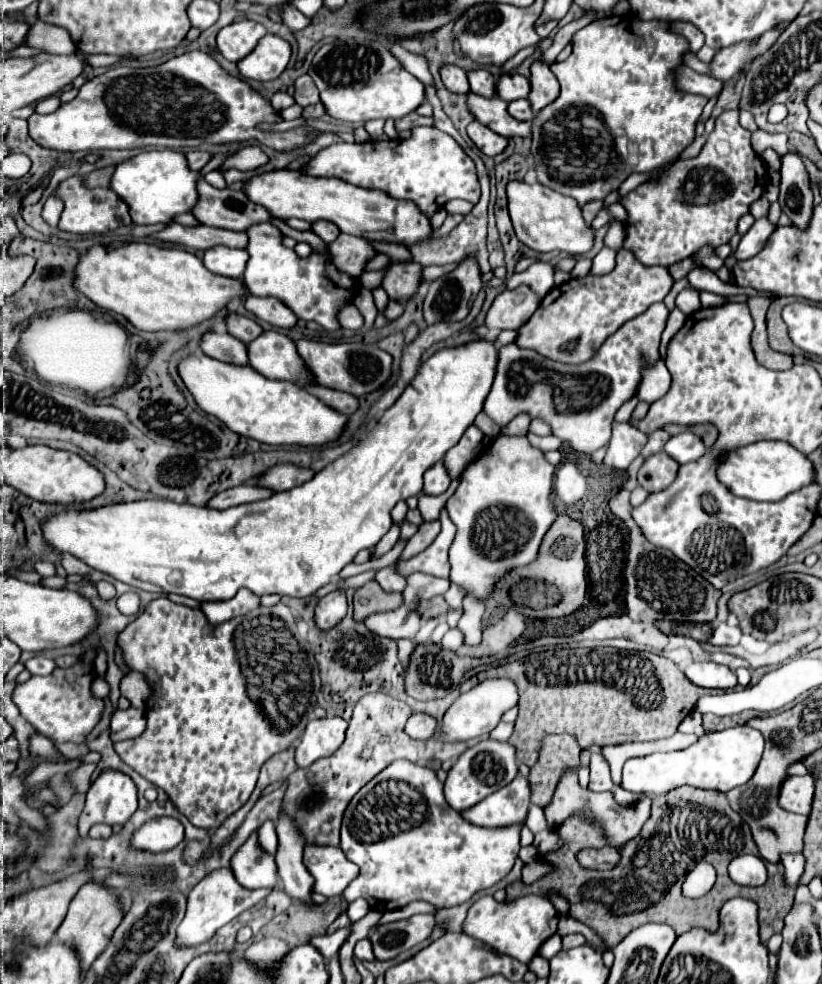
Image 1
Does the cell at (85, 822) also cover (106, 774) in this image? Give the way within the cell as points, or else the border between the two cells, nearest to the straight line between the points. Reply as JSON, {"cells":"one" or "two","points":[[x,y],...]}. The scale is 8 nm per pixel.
{"cells":"one","points":[[89,820]]}

